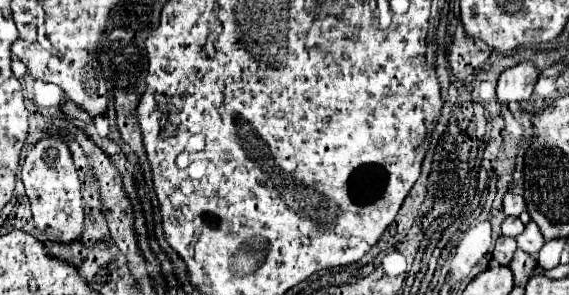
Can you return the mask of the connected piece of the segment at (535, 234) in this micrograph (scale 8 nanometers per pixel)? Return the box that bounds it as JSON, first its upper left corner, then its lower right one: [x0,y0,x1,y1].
[516,221,544,257]

